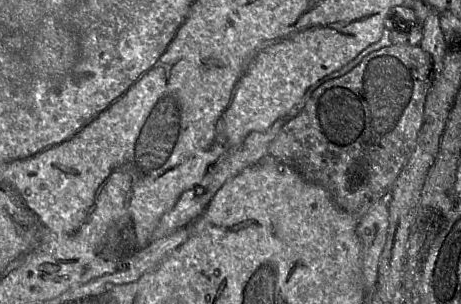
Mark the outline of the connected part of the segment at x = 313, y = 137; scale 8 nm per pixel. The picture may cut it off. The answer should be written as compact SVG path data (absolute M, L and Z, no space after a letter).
M393 44L371 52L362 61L346 74L328 80L306 100L302 110L288 119L275 139L270 144L267 153L261 159L272 159L293 167L307 181L324 187L332 196L334 202L356 220L360 220L379 199L385 197L392 189L403 166L413 152L417 136L423 121L424 103L432 86L432 60L430 55L419 45Z

